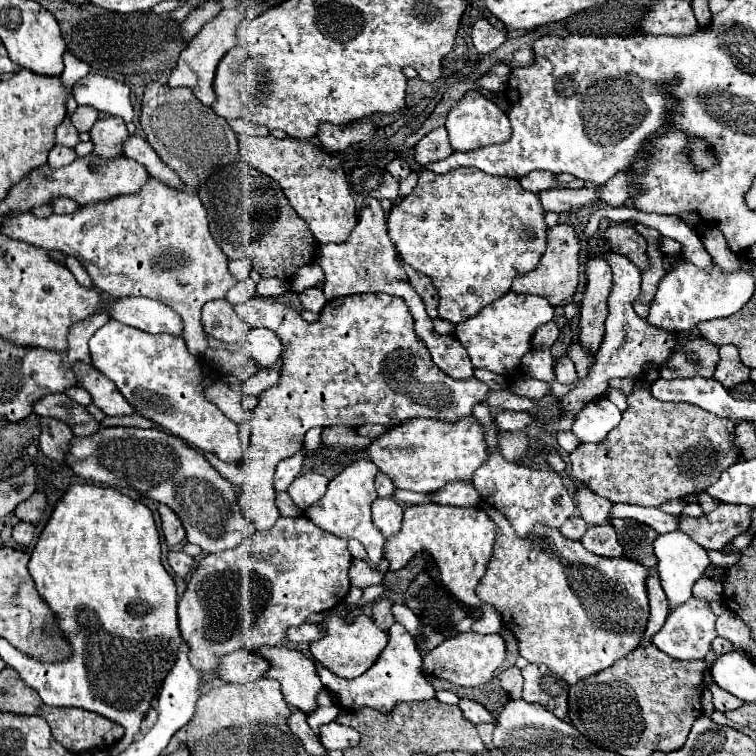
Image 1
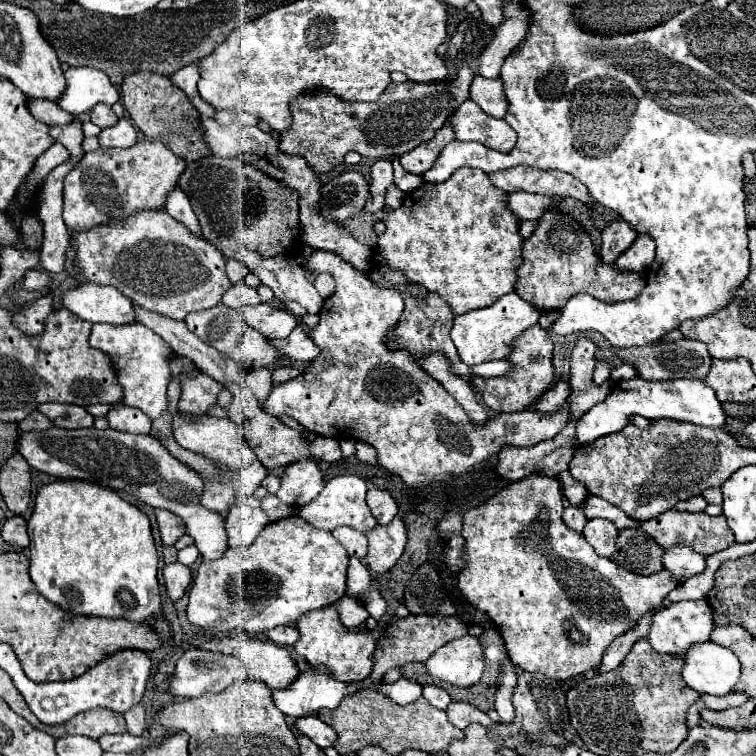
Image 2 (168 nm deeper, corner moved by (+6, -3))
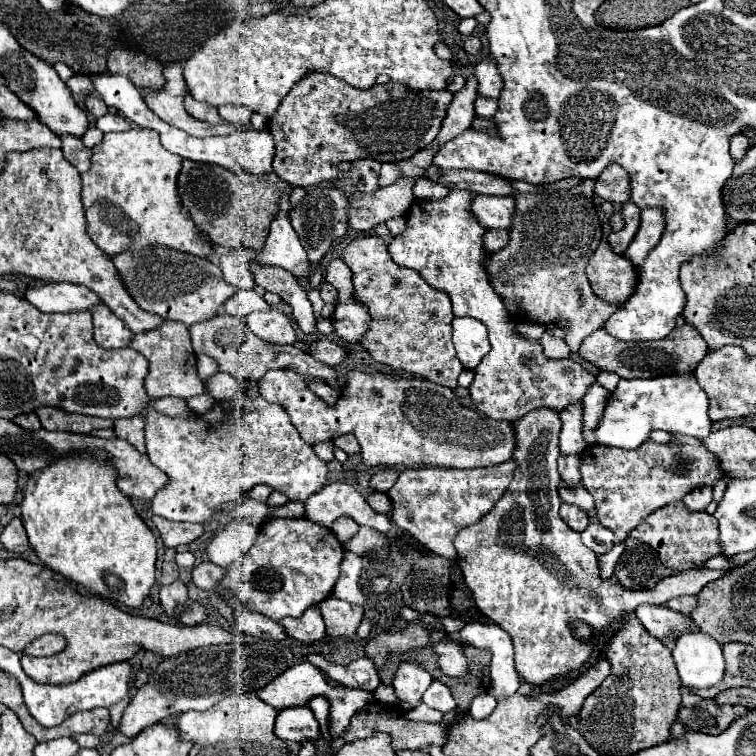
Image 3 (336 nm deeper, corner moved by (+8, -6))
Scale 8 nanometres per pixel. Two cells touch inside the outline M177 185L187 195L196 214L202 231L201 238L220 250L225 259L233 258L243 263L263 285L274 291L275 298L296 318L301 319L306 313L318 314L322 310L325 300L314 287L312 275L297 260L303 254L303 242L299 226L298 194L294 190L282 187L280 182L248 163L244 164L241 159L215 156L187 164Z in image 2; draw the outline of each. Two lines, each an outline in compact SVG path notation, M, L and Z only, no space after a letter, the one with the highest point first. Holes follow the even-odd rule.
M210 156L193 161L187 164L177 185L187 195L192 210L196 214L202 231L201 238L220 250L225 259L231 259L243 250L255 252L262 259L271 259L276 256L299 258L303 254L298 194L294 190L282 187L280 182L271 179L248 163L244 164L241 159Z
M243 250L233 256L243 263L266 287L270 287L274 291L275 298L282 303L285 310L289 311L291 315L301 319L303 315L318 314L322 310L324 298L318 294L318 290L314 287L312 275L310 275L305 268L302 267L301 262L297 258L289 258L285 256L276 256L271 259L262 259L255 252Z

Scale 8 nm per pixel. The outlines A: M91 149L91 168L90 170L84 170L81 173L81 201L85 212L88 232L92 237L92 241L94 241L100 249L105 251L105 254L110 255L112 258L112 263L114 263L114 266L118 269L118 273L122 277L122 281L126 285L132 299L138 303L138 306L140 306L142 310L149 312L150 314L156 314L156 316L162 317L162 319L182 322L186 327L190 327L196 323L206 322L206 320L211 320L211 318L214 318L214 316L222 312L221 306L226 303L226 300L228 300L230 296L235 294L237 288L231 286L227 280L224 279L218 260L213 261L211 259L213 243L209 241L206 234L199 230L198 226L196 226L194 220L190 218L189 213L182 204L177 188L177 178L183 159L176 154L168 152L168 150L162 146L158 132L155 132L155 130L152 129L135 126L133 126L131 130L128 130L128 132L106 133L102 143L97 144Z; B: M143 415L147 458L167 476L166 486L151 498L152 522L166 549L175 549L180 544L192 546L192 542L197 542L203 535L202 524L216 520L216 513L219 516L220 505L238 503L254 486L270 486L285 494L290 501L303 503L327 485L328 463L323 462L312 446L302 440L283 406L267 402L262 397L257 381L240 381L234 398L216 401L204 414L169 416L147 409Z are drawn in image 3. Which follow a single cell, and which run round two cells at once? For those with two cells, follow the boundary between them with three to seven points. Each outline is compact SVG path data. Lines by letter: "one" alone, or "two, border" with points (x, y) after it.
A: two, border (110, 256), (126, 250), (133, 253), (142, 248), (156, 246), (210, 259)
B: two, border (153, 515), (156, 514), (174, 521), (189, 521), (201, 524)

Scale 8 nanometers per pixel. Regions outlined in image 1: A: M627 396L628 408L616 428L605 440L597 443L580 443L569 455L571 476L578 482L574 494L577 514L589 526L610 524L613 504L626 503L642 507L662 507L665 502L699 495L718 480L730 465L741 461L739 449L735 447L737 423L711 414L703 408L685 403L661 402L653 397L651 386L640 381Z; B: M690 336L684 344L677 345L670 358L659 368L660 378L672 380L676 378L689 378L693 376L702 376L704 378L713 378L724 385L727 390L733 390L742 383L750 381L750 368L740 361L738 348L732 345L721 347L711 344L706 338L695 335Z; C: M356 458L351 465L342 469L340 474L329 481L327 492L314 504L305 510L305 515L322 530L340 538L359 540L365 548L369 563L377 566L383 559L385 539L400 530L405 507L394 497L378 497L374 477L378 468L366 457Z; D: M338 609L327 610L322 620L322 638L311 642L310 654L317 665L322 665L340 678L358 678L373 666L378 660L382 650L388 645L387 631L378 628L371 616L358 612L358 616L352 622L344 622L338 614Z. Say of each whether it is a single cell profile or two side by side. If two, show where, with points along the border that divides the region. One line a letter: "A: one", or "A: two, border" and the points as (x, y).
A: two, border (578, 483), (584, 483), (592, 491), (613, 503)
B: two, border (719, 347), (716, 362), (713, 376)
C: two, border (377, 497), (370, 504), (371, 519), (385, 538)
D: one

